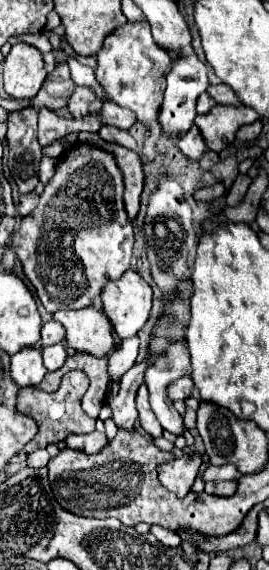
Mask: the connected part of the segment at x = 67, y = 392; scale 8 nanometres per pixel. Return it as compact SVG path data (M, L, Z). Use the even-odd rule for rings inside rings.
M81 370L65 374L63 380L61 380L59 390L53 392L53 394L41 392L37 388L21 388L21 392L17 396L17 408L23 414L31 416L37 422L37 426L39 426L37 436L25 446L25 452L33 452L37 448L45 448L47 444L65 440L71 434L89 434L89 432L95 430L95 420L89 418L83 412L83 408L81 408L81 398L87 392L87 388L89 388L89 378Z

